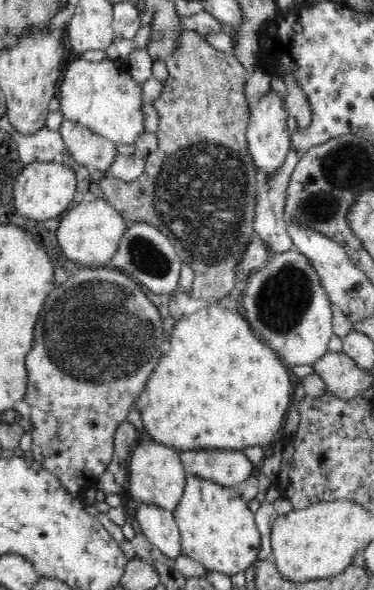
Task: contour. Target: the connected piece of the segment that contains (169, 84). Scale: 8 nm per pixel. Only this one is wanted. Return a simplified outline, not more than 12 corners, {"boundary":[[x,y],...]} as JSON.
{"boundary":[[180,35],[158,147],[97,192],[219,302],[256,235],[245,67]]}

